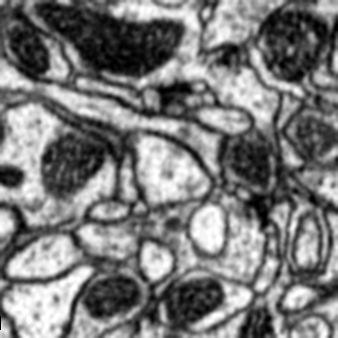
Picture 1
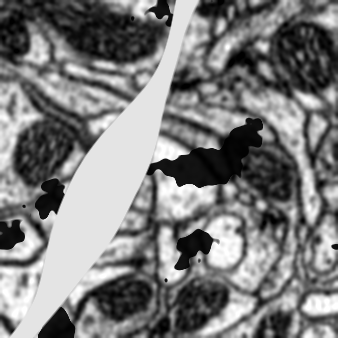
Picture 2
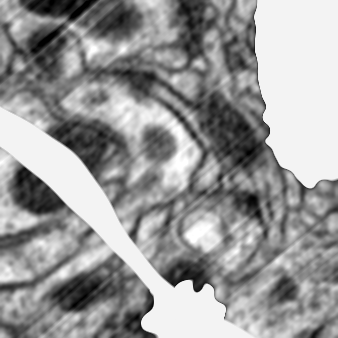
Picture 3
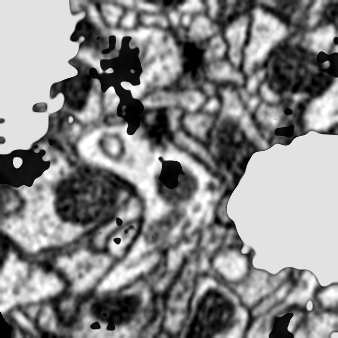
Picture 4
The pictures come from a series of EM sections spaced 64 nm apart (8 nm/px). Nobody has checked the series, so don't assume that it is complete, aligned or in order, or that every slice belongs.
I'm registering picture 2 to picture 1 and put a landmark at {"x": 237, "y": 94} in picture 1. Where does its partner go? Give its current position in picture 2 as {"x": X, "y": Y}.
{"x": 256, "y": 101}

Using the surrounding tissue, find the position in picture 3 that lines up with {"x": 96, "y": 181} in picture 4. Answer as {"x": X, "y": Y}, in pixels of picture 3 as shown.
{"x": 78, "y": 139}

